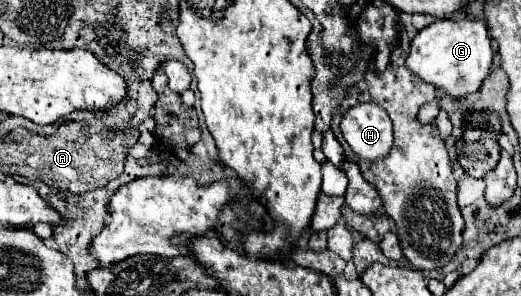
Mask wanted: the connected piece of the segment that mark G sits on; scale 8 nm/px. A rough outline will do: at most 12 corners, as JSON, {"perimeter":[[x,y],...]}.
{"perimeter":[[443,18],[417,32],[405,64],[463,98],[493,50],[485,22]]}

